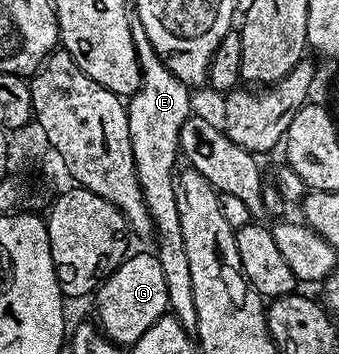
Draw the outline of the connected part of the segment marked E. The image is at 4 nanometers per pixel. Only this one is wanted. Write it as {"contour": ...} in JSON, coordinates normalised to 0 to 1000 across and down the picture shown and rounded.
{"contour":[[[401,51],[386,54],[386,107],[398,119],[416,189],[410,254],[375,282],[398,480],[410,503],[410,525],[422,537],[422,559],[434,571],[434,593],[451,619],[451,655],[457,669],[463,667],[457,718],[469,729],[469,751],[481,751],[481,785],[493,797],[499,881],[519,893],[549,938],[569,944],[581,935],[575,831],[563,822],[563,751],[552,743],[540,644],[528,638],[516,517],[522,452],[528,458],[531,362],[563,325],[558,308],[563,251],[555,237],[528,232],[528,220],[504,209],[504,198],[493,198],[493,186],[457,153],[457,130],[445,130],[445,107],[434,107],[434,85],[422,85],[422,73]]]}

